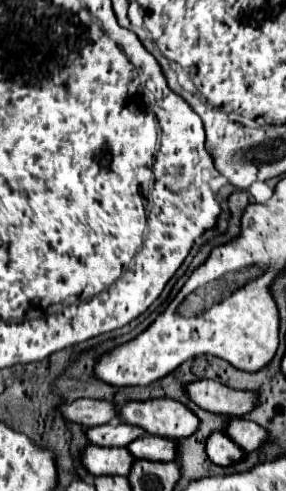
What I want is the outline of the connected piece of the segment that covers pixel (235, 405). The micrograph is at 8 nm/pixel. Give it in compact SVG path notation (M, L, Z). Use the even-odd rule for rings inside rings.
M211 379L189 383L185 389L193 403L211 413L243 417L259 405L259 397L253 391L235 391Z

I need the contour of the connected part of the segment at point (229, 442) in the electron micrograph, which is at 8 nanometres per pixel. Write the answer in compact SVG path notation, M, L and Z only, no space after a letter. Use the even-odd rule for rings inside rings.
M213 433L207 439L207 455L215 465L229 467L245 457L245 451L225 433Z

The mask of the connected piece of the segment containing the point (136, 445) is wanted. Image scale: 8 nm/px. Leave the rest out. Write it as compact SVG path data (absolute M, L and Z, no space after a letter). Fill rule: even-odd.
M147 435L141 437L139 441L133 441L129 445L129 451L137 459L147 459L147 461L177 461L177 441L165 439L165 437L155 437Z

